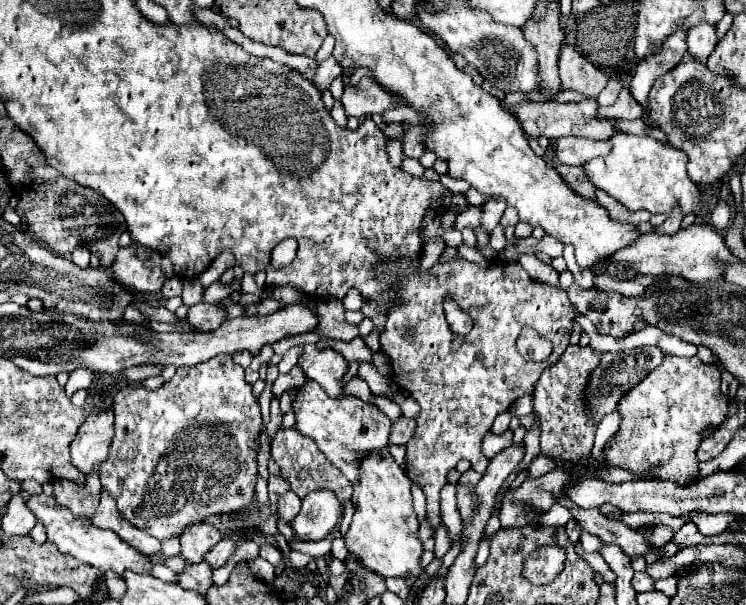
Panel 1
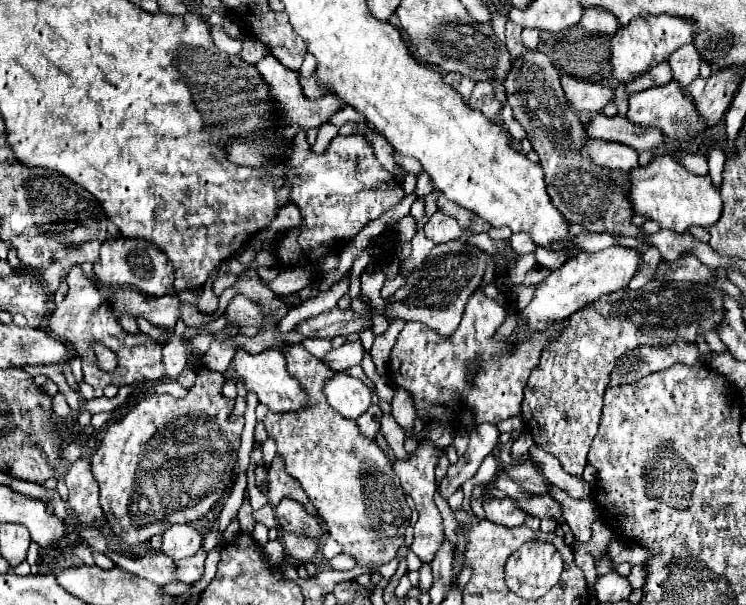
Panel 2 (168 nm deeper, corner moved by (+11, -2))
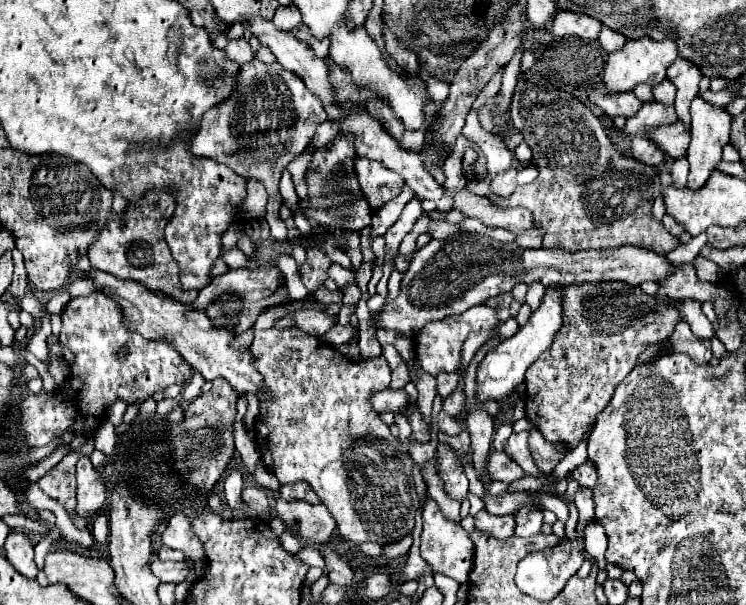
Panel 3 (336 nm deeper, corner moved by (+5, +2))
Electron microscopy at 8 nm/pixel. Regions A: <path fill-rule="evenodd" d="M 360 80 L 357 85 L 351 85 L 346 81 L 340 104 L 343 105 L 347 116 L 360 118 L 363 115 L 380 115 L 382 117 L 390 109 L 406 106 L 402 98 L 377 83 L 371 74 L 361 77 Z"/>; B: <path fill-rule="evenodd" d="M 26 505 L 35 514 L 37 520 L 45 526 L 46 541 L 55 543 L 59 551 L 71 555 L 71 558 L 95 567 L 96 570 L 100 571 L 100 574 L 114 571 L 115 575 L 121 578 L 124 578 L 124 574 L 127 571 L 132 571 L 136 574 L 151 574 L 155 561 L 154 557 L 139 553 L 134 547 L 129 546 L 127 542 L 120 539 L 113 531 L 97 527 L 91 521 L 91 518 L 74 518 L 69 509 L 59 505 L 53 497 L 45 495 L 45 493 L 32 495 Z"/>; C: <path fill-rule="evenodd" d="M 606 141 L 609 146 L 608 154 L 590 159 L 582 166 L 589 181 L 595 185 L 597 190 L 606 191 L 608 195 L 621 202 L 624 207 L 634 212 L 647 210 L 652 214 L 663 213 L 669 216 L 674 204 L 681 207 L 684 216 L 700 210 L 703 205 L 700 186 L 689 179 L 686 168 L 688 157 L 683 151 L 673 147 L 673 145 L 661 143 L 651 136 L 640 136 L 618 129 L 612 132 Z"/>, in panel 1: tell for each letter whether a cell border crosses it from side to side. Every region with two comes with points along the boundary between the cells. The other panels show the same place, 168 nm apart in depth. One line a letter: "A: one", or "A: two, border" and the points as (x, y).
A: one
B: one
C: one

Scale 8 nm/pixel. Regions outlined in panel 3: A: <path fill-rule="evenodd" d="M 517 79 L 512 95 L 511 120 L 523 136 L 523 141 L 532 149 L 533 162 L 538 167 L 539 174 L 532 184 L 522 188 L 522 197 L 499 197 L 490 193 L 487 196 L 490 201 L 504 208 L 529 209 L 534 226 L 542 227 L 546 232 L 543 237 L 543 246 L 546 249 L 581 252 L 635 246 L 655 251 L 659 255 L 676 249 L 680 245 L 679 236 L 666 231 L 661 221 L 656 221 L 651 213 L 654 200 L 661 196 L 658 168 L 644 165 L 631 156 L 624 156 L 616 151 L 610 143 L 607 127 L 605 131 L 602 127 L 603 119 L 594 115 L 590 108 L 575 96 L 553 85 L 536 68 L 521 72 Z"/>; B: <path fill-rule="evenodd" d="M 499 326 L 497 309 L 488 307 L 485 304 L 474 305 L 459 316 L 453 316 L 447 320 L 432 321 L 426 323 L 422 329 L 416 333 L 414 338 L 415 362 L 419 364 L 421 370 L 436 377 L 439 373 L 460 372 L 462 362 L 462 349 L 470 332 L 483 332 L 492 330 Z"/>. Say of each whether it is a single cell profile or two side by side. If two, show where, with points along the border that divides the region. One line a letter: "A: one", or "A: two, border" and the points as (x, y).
A: one
B: one

